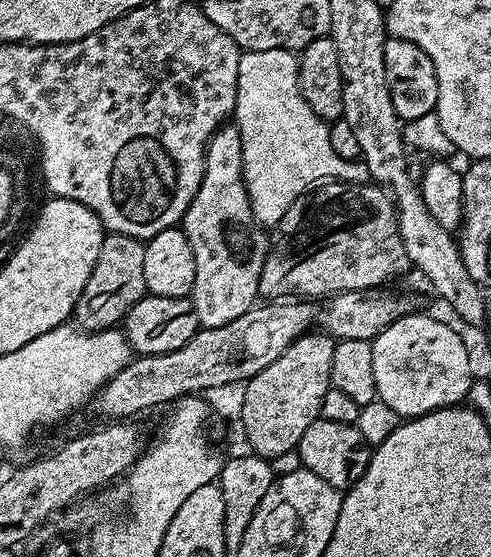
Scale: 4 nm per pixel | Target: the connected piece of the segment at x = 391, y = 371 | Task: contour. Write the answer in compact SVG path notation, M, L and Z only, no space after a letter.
M418 312L416 314L409 314L405 318L395 320L395 324L391 324L387 327L382 334L377 335L372 339L373 351L371 352L371 360L375 367L375 388L377 389L377 398L386 405L390 406L400 415L402 419L408 420L410 418L418 418L421 414L430 414L432 410L442 410L444 406L456 406L464 403L469 397L469 389L475 381L475 375L473 375L473 366L469 363L469 350L465 347L465 342L448 326L445 322L440 322L437 318L428 318L425 312Z

